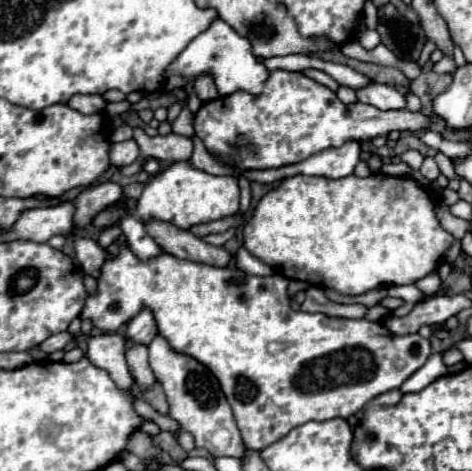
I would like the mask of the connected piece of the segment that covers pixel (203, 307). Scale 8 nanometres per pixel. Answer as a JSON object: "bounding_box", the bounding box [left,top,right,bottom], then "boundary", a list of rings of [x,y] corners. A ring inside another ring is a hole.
{"bounding_box":[80,245,430,451],"boundary":[[[122,245],[118,257],[106,259],[98,279],[98,295],[88,297],[80,319],[90,319],[102,331],[116,331],[140,309],[150,307],[158,323],[158,333],[164,335],[176,351],[188,353],[212,369],[234,411],[244,445],[258,451],[266,449],[294,427],[312,419],[326,421],[334,417],[348,419],[356,415],[380,393],[398,389],[416,369],[426,363],[430,355],[430,343],[418,333],[394,335],[384,323],[378,321],[296,311],[290,305],[286,287],[288,279],[282,275],[254,277],[242,273],[240,269],[180,261],[168,253],[142,263],[136,261],[128,245]],[[270,343],[284,343],[286,347],[278,353],[270,353]]]}

